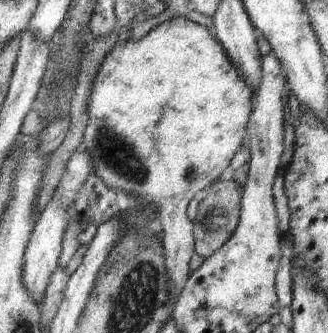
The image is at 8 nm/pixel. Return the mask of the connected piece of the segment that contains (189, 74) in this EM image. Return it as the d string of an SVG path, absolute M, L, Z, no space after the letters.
M175 17L153 28L141 40L128 39L127 41L118 42L105 56L102 67L93 80L91 86L91 98L89 98L89 106L87 108L87 128L85 128L85 136L83 136L82 145L85 150L89 150L91 160L95 164L93 173L99 176L109 188L115 188L120 194L131 194L135 198L141 198L148 204L157 206L157 217L163 224L163 232L161 234L163 240L163 249L165 250L165 268L169 274L169 292L171 296L177 299L185 282L189 279L189 263L194 254L194 227L192 221L187 218L187 208L189 202L195 199L198 192L201 192L207 186L215 184L217 181L223 180L229 174L229 165L231 160L241 150L243 139L247 136L247 124L253 110L254 89L243 80L243 76L239 74L239 70L235 70L233 62L225 53L225 48L213 38L211 32L205 26L191 22L185 17Z

